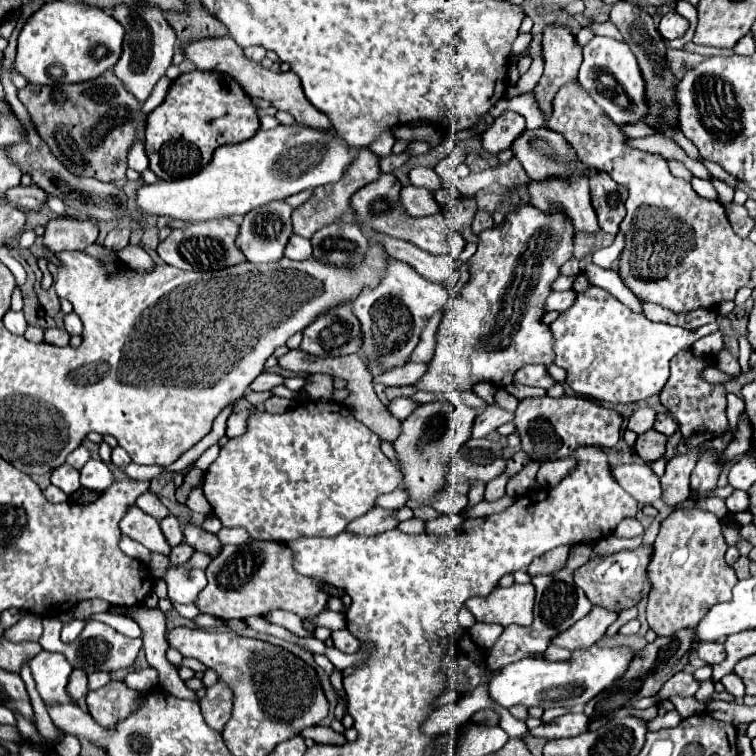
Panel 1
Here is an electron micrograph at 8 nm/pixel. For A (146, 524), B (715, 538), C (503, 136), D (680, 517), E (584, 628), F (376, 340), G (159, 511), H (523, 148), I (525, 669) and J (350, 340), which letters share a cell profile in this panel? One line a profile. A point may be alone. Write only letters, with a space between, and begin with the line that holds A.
A
B D
C
E
F
G
H
I
J

